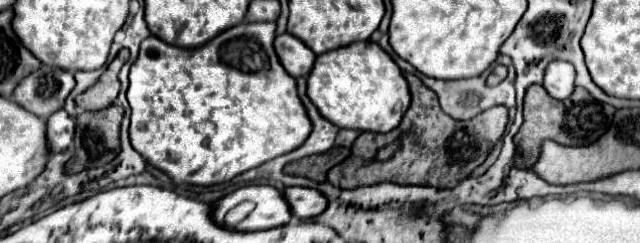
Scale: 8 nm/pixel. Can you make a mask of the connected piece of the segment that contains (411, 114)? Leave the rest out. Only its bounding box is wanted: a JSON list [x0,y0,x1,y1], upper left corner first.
[327,73,507,189]

